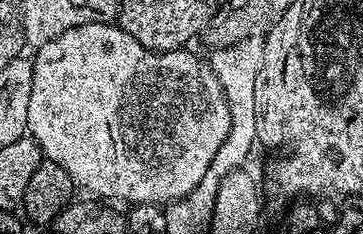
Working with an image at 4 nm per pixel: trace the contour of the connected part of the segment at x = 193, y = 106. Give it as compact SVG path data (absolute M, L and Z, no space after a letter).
M93 22L68 28L68 32L56 36L48 44L37 47L35 54L38 55L33 55L32 100L28 100L29 137L37 142L43 155L49 161L60 164L60 168L64 168L64 172L68 172L68 176L72 176L72 180L81 189L83 186L84 189L91 190L102 198L119 198L120 201L126 202L125 204L139 206L165 207L167 204L179 202L196 184L200 184L200 180L204 180L204 172L208 172L216 152L220 152L228 136L231 119L213 70L203 59L201 62L196 55L189 54L188 51L190 50L186 48L165 52L146 50L136 40L132 40L128 32L109 22Z

